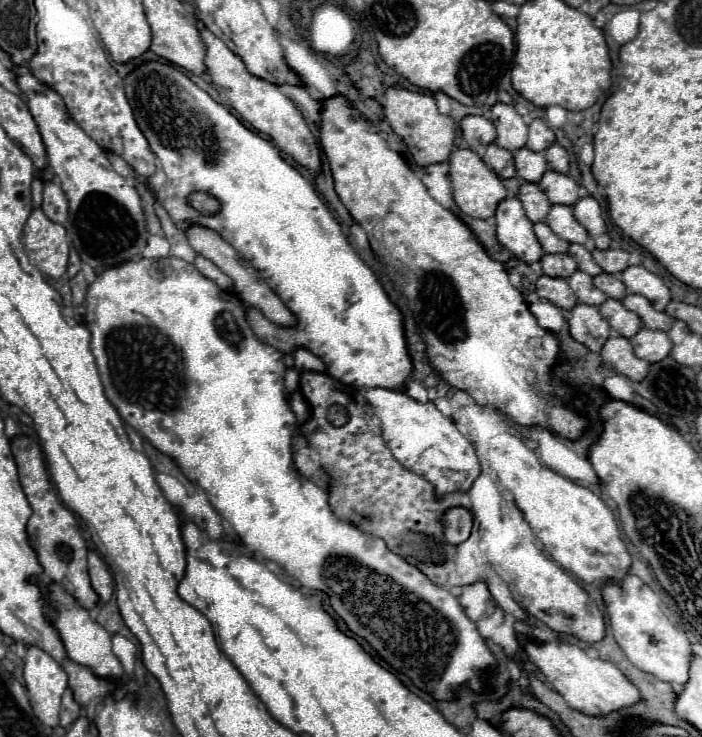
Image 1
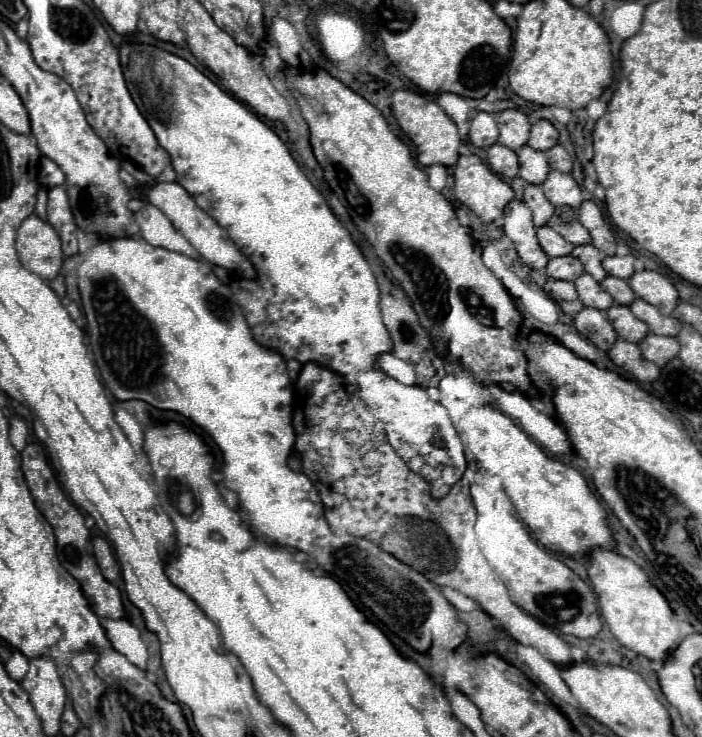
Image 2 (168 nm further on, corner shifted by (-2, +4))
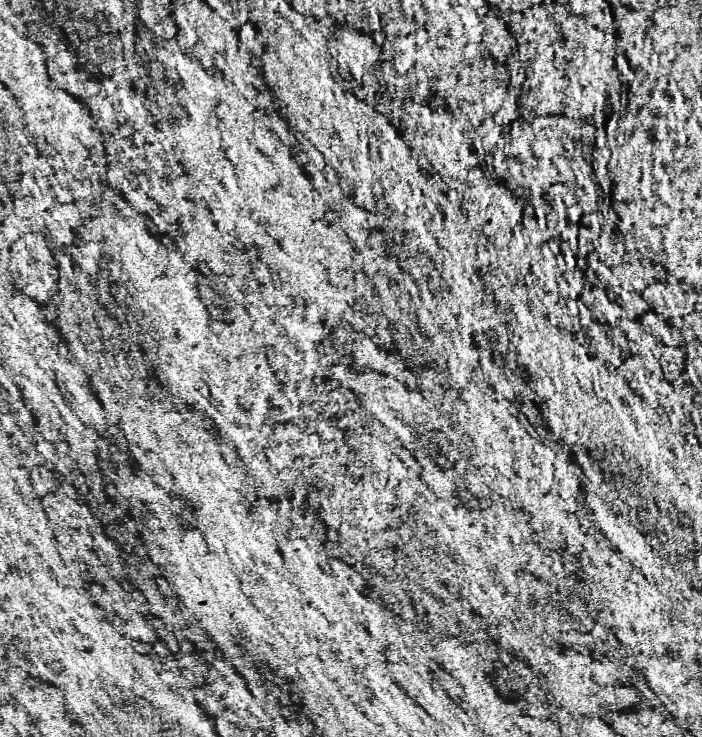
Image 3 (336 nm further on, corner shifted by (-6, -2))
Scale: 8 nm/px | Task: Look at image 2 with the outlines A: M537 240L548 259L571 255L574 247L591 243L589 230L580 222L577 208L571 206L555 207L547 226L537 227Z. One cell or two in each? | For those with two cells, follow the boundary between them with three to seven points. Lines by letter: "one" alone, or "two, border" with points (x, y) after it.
A: two, border (547, 226), (549, 225), (574, 246)

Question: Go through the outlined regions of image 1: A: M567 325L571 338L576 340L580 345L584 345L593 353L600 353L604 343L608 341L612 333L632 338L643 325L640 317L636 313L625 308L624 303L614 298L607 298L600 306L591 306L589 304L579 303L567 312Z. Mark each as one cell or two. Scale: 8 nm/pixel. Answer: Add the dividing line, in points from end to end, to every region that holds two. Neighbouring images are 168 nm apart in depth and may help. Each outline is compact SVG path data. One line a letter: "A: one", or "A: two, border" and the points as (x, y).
A: two, border (597, 306), (599, 314), (613, 332)

